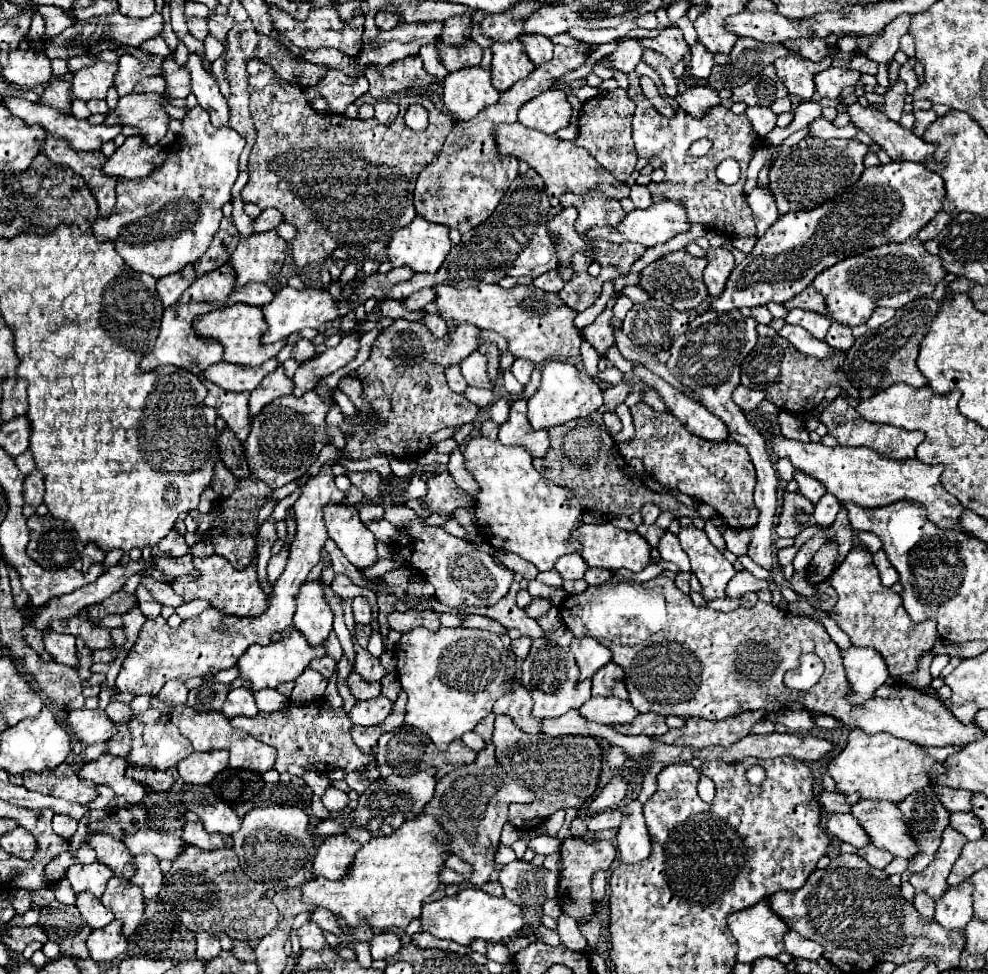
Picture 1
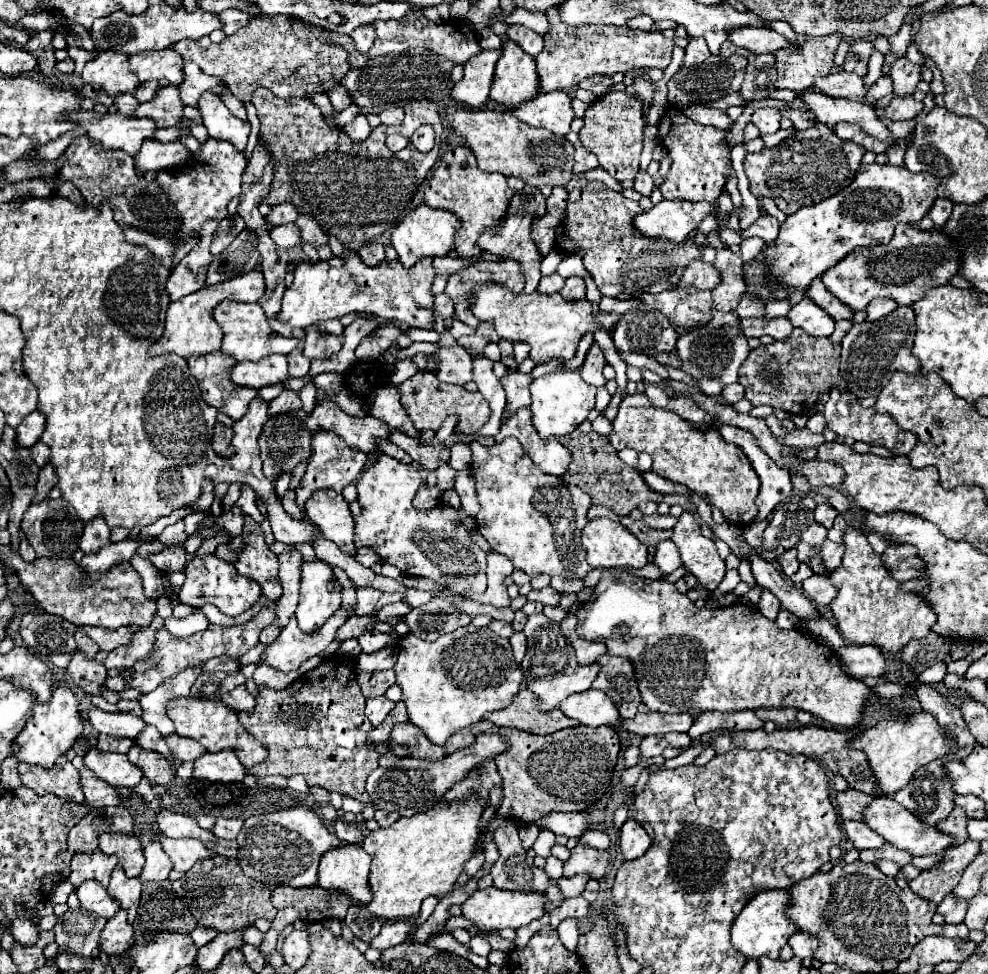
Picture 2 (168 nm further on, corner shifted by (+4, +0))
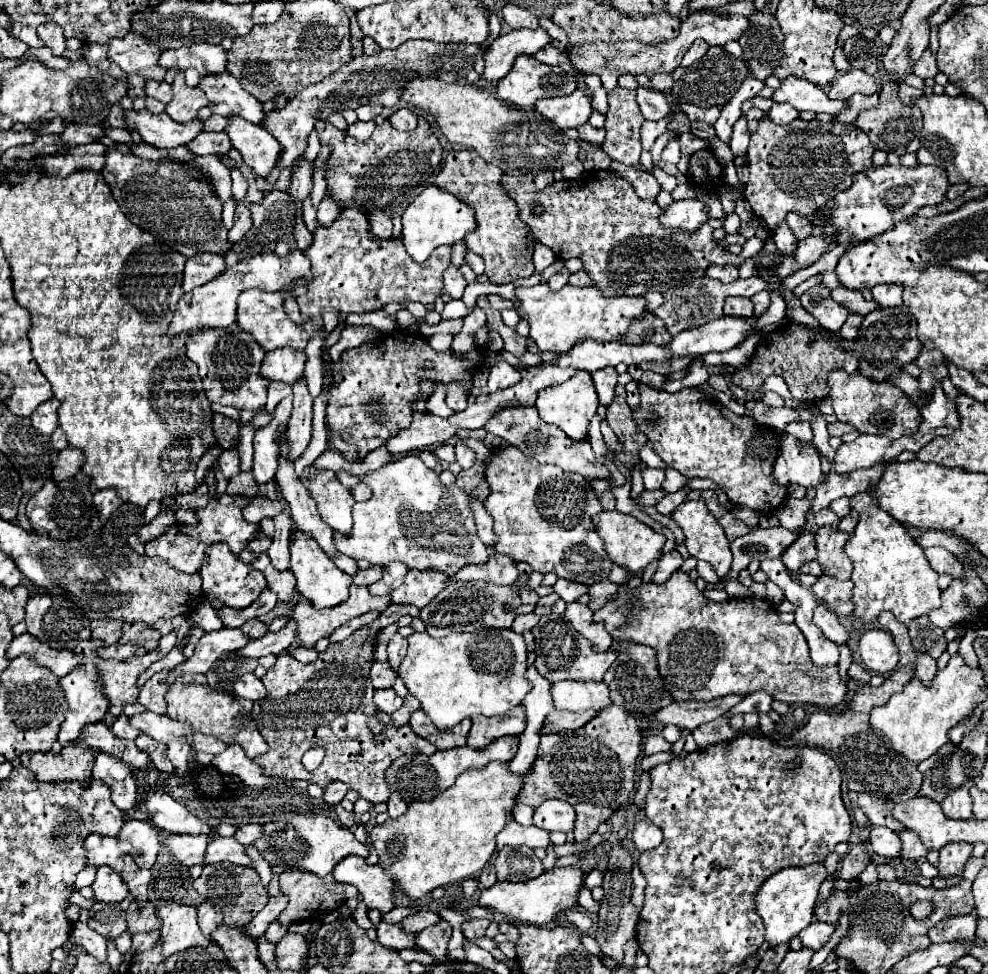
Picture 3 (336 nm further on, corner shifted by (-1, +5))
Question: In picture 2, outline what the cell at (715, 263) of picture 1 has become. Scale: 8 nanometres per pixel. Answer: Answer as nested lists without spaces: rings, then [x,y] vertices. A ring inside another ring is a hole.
[[[718,249],[716,267],[722,273],[722,285],[712,289],[714,309],[722,313],[736,311],[742,295],[748,291],[744,285],[744,263],[740,253],[732,253],[730,249]]]

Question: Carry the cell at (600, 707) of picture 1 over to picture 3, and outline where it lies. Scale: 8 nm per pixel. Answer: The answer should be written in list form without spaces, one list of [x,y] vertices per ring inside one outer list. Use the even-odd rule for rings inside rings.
[[[559,682],[551,688],[557,710],[603,710],[611,704],[605,682]]]

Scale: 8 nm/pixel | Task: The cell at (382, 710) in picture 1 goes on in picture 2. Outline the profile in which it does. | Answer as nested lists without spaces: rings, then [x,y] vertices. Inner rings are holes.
[[[372,697],[372,699],[366,699],[366,717],[370,719],[370,723],[374,727],[378,727],[386,717],[388,713],[394,709],[394,703],[388,699],[388,697]]]

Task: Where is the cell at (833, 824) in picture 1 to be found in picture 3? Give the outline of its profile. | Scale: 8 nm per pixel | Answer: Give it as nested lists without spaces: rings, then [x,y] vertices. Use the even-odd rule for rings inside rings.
[[[873,826],[869,834],[869,842],[873,846],[873,852],[881,856],[897,856],[901,850],[899,834],[885,826]]]

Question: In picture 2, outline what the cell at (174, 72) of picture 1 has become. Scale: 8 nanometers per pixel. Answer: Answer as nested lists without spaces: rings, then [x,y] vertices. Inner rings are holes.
[[[186,61],[184,63],[184,83],[180,85],[180,97],[186,105],[196,107],[198,99],[204,93],[214,93],[214,95],[222,95],[226,83],[220,77],[212,77],[206,75],[196,63]]]

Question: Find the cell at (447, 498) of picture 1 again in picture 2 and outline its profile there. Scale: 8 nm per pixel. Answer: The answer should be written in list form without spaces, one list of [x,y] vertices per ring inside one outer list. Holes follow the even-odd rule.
[[[442,465],[440,469],[436,469],[436,475],[438,475],[438,487],[442,491],[454,487],[454,481],[456,481],[456,471],[450,467],[450,465]]]

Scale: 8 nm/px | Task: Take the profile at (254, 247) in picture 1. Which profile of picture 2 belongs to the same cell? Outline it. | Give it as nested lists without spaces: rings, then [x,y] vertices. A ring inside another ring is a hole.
[[[284,223],[284,225],[278,225],[276,229],[272,229],[270,237],[274,239],[274,243],[278,247],[290,249],[300,241],[300,229],[296,223]]]

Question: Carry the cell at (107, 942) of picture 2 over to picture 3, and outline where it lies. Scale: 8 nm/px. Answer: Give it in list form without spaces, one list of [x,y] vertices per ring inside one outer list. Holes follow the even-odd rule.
[[[133,900],[129,910],[127,910],[127,932],[131,936],[139,934],[139,932],[153,932],[153,930],[159,930],[161,922],[157,920],[155,916],[155,910],[151,904],[139,908],[137,902]]]

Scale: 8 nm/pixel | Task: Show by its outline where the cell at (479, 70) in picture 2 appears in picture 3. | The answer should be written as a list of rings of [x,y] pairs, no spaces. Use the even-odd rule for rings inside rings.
[[[543,28],[537,30],[513,30],[507,32],[503,36],[499,36],[497,40],[493,40],[493,44],[487,48],[485,52],[485,72],[481,74],[481,80],[487,82],[499,82],[509,70],[513,60],[525,52],[525,54],[535,54],[537,50],[541,50],[545,44],[549,44],[551,38],[547,36],[547,32]]]

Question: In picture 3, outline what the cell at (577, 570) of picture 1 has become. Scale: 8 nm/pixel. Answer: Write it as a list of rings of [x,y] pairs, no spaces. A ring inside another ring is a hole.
[[[559,578],[553,586],[553,590],[565,600],[565,602],[575,602],[581,594],[587,594],[587,586],[579,584],[579,582],[571,582],[565,578]]]

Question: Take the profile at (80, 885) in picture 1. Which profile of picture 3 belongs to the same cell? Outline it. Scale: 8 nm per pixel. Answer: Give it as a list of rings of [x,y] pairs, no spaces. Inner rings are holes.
[[[91,834],[85,838],[85,856],[87,866],[109,866],[115,872],[123,870],[123,856],[129,854],[129,844],[117,838]]]

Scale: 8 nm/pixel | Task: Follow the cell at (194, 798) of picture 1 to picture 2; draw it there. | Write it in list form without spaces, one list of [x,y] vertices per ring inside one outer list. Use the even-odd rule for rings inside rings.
[[[218,817],[216,825],[214,825],[214,835],[220,837],[220,839],[236,839],[242,825],[244,825],[244,821],[240,821],[240,819],[222,819],[222,817]]]

